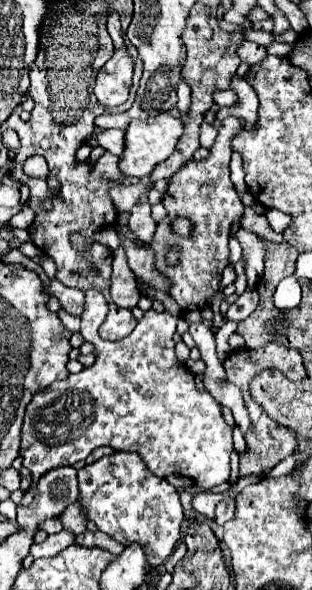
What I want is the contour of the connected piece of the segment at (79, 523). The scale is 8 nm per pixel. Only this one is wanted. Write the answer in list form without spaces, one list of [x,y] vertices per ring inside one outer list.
[[[74,501],[74,503],[62,513],[62,521],[64,521],[64,529],[72,531],[74,535],[84,533],[84,531],[86,531],[88,517],[86,517],[86,511],[84,511],[82,501]]]

